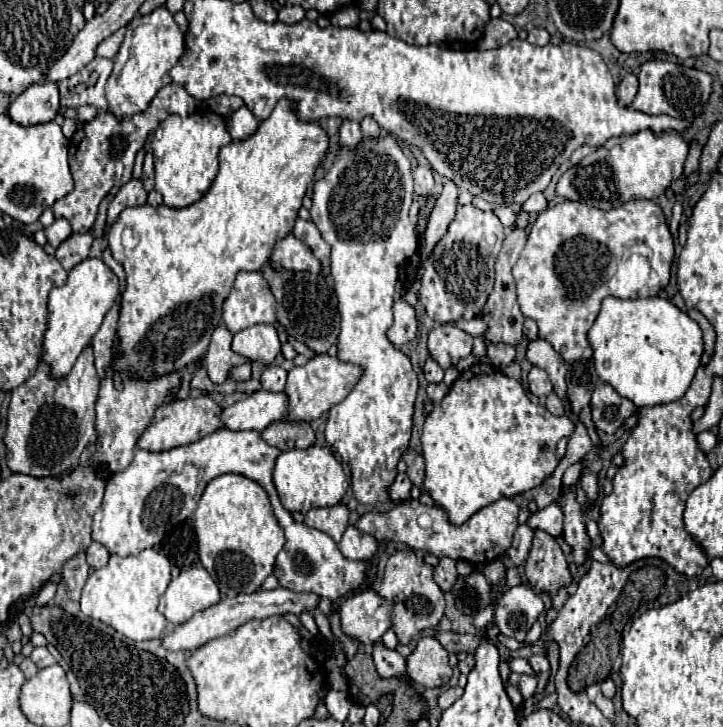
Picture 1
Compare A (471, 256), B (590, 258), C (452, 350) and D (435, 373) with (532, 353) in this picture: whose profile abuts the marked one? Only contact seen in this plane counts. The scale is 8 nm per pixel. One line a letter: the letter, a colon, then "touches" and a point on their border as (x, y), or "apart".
A: apart
B: touches (554, 349)
C: apart
D: apart

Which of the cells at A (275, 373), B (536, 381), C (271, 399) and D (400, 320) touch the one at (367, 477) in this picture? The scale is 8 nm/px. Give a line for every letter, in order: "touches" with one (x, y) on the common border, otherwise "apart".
A: apart
B: apart
C: apart
D: touches (391, 326)

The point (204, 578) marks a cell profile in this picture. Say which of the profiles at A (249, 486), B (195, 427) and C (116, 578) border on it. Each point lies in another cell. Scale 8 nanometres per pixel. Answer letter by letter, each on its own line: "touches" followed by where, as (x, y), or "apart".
A: touches (211, 578)
B: apart
C: touches (158, 605)

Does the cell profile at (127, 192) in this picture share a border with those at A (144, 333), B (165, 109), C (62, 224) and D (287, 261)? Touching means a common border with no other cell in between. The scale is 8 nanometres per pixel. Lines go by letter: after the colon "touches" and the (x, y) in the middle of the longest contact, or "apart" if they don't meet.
A: touches (123, 209)
B: touches (125, 182)
C: apart
D: apart

